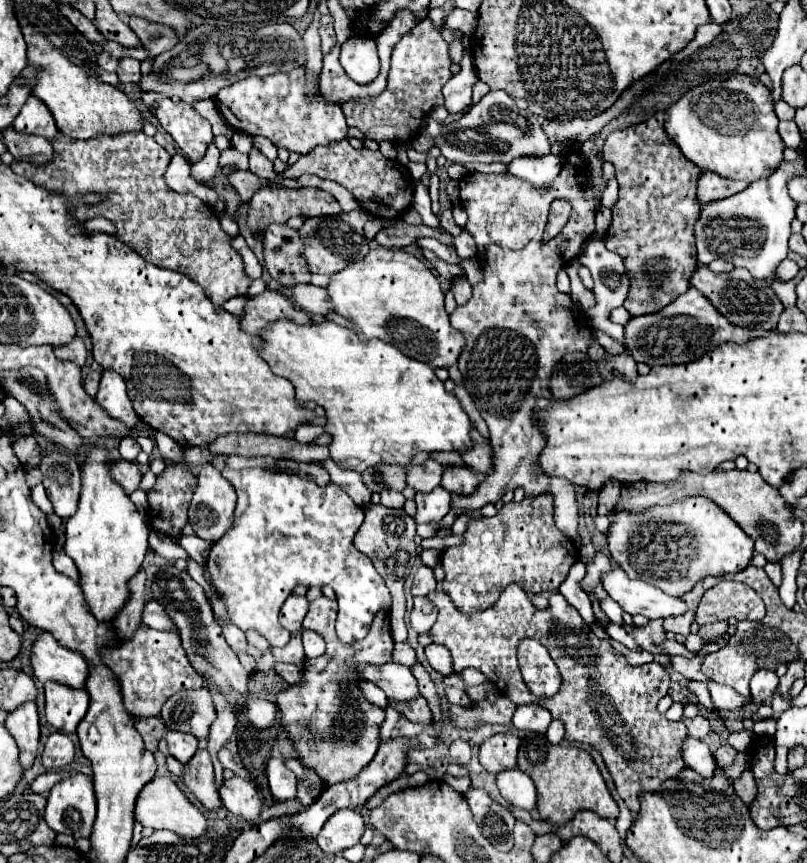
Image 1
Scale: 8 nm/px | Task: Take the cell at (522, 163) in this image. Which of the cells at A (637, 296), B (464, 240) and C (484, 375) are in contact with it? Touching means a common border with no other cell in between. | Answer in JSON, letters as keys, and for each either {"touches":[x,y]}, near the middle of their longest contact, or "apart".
{"A":"apart","B":"apart","C":{"touches":[532,183]}}

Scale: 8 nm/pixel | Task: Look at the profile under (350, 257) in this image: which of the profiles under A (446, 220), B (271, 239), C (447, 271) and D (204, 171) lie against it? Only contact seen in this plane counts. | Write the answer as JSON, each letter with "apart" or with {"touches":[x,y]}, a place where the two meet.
{"A":"apart","B":{"touches":[304,252]},"C":"apart","D":"apart"}

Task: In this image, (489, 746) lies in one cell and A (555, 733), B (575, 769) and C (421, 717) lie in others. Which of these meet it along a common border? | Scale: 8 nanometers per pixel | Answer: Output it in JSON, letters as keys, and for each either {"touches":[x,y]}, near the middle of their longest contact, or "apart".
{"A":"apart","B":{"touches":[517,750]},"C":"apart"}

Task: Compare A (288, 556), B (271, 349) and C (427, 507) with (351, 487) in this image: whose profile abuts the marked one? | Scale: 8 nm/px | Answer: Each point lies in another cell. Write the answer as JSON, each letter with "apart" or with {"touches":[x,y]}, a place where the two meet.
{"A":{"touches":[347,493]},"B":{"touches":[342,467]},"C":"apart"}

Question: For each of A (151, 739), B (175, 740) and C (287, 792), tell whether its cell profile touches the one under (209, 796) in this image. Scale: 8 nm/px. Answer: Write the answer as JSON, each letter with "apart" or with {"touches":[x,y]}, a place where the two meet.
{"A":"apart","B":{"touches":[191,756]},"C":"apart"}

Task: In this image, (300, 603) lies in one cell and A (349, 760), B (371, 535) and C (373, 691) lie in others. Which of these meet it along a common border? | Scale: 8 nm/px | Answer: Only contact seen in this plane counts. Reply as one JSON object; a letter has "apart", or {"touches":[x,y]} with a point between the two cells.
{"A":{"touches":[305,616]},"B":"apart","C":"apart"}

